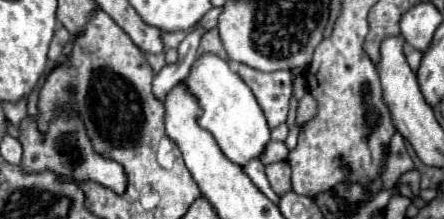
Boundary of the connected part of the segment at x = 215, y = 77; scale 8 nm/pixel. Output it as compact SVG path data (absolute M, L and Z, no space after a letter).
M215 55L199 57L193 63L185 83L189 91L199 99L199 103L203 103L203 115L199 117L199 125L215 137L219 149L229 161L239 167L245 167L251 159L259 159L265 153L271 141L271 129L267 125L267 119L253 91L243 83L243 79L235 71L231 71L227 61Z

